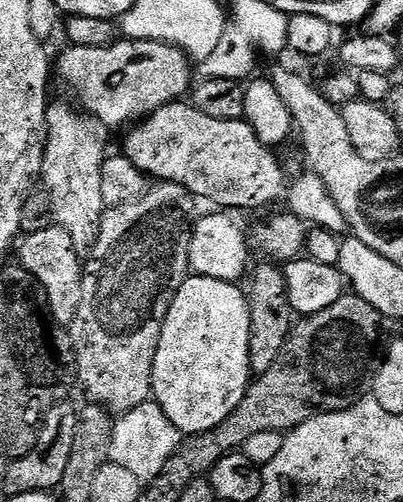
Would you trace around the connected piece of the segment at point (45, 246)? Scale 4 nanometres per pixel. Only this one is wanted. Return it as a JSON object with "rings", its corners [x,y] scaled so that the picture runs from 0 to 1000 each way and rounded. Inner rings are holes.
{"rings":[[[124,446],[114,458],[92,458],[84,466],[67,466],[60,468],[62,484],[57,484],[60,474],[50,484],[55,490],[47,528],[67,542],[77,542],[77,550],[87,550],[87,558],[97,558],[97,566],[117,582],[122,618],[132,624],[132,635],[149,649],[179,651],[201,604],[203,508],[154,450]]]}

